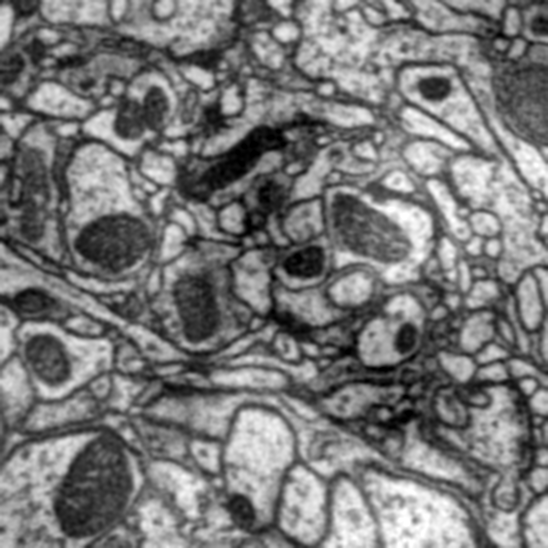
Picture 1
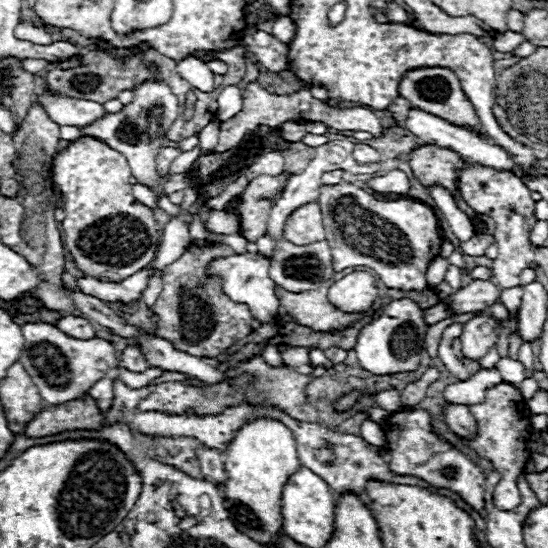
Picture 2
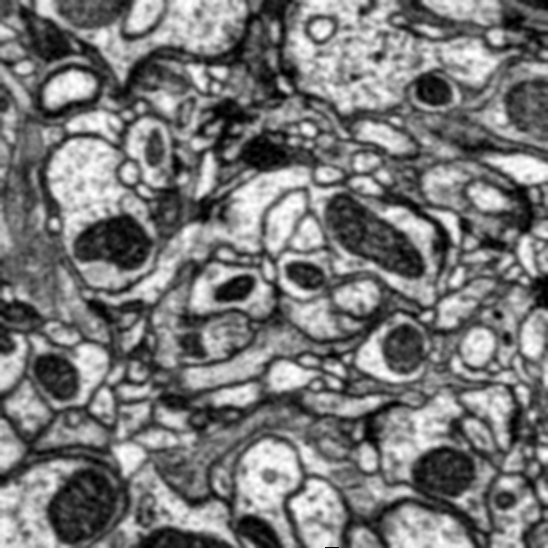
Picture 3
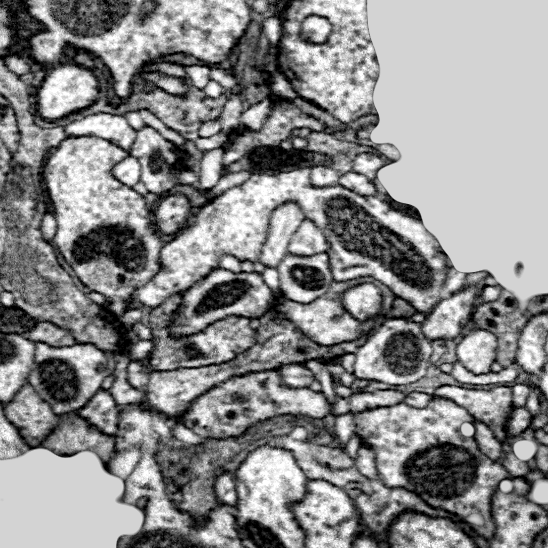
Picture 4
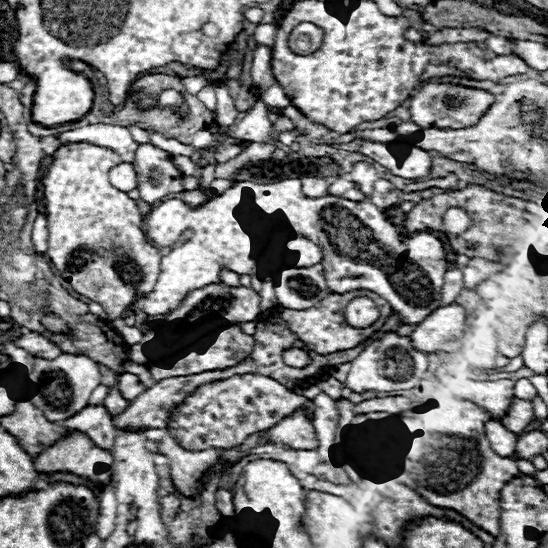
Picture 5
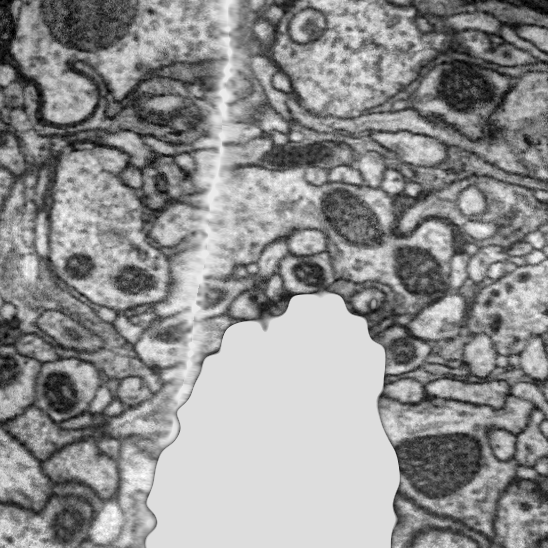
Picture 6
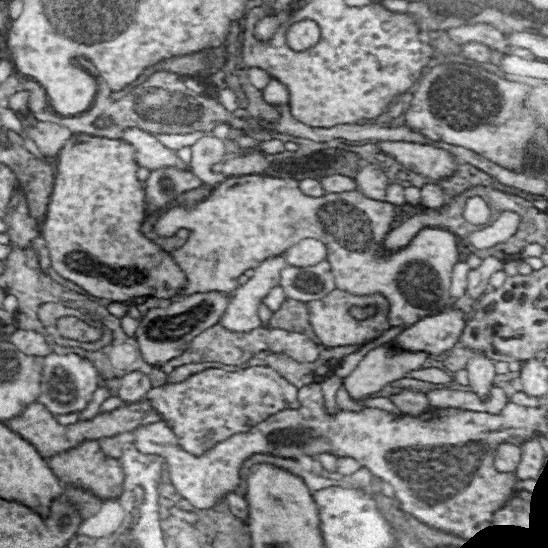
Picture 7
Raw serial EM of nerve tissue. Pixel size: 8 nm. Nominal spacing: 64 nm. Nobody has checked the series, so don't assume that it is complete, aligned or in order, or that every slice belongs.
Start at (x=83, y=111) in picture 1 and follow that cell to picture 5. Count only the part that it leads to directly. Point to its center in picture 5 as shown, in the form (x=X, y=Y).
(x=118, y=138)

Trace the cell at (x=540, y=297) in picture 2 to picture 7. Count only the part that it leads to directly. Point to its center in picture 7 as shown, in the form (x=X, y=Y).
(x=535, y=375)

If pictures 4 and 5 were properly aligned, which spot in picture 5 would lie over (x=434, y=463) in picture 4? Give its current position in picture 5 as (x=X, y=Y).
(x=437, y=454)

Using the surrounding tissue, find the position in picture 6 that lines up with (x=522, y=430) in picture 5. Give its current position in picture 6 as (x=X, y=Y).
(x=518, y=429)

